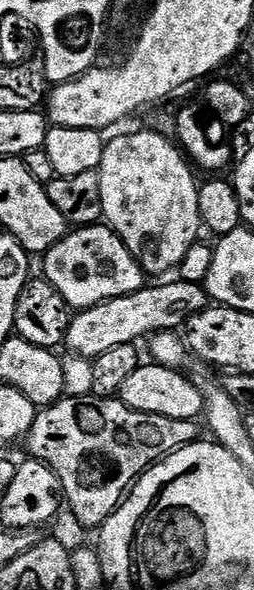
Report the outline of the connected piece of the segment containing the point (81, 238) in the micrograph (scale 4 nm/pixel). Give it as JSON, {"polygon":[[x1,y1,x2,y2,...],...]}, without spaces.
{"polygon":[[101,222,81,226,70,231,58,244,51,246,49,252,44,253,43,260,45,260,44,279,49,280,51,286,55,286,55,290,59,290,59,294,63,294,63,298,69,304,70,309,73,310,93,308,97,304,102,304,108,300,114,300,127,294,135,294,140,288,146,287,147,284,146,272,142,270,137,260,129,253,125,243,114,234,112,228]]}

